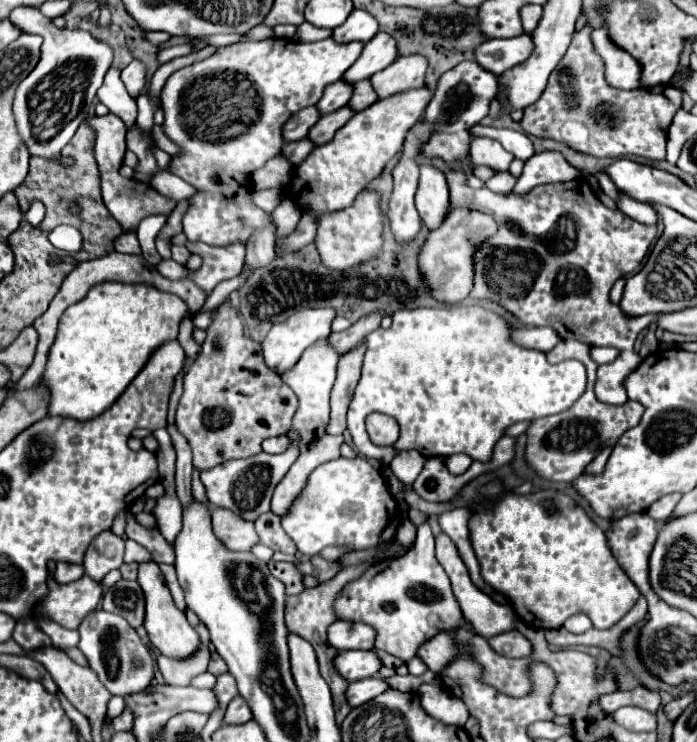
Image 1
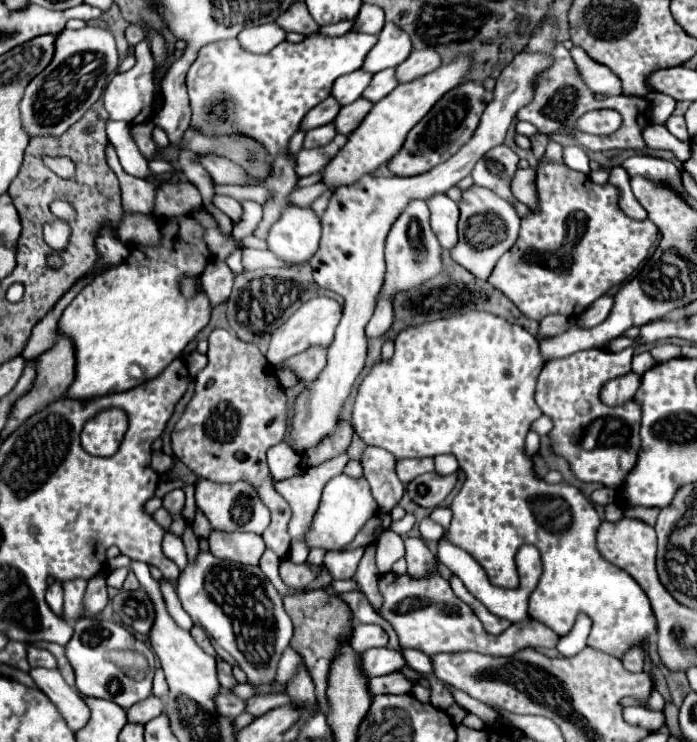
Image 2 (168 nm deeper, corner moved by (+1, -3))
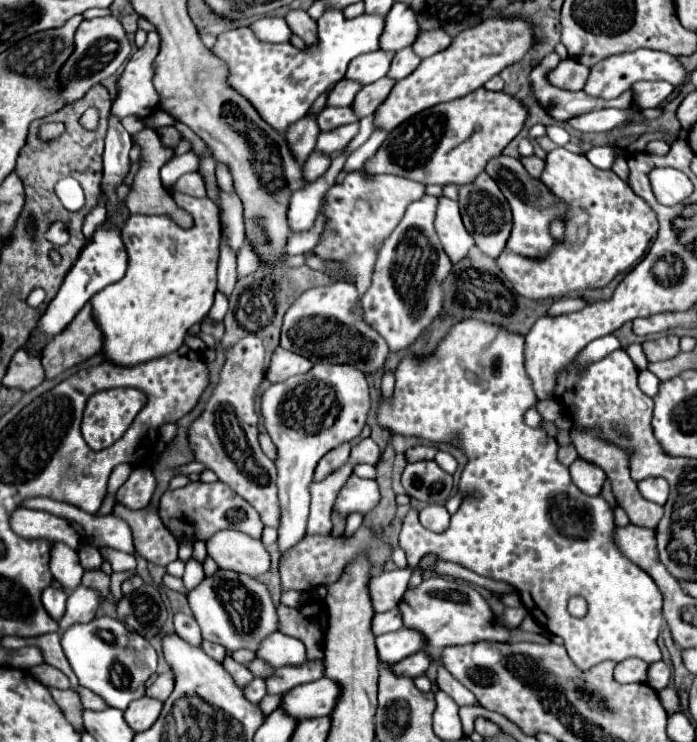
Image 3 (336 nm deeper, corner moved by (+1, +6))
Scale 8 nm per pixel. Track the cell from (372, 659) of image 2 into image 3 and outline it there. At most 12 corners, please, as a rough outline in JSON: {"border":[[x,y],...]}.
{"border":[[403,627],[375,639],[381,663],[421,651],[425,639]]}

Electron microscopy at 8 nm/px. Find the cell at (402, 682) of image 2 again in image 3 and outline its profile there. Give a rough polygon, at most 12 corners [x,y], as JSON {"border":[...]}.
{"border":[[425,651],[409,655],[391,667],[409,679],[423,675],[431,661]]}

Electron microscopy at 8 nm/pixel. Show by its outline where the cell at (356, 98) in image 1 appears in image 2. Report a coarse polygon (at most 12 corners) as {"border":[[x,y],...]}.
{"border":[[395,68],[373,76],[363,98],[373,104],[385,98],[399,82]]}

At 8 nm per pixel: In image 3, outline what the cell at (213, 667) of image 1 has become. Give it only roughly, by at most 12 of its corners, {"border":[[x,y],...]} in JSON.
{"border":[[231,655],[223,659],[223,667],[229,671],[239,687],[253,679],[253,673],[235,663]]}

